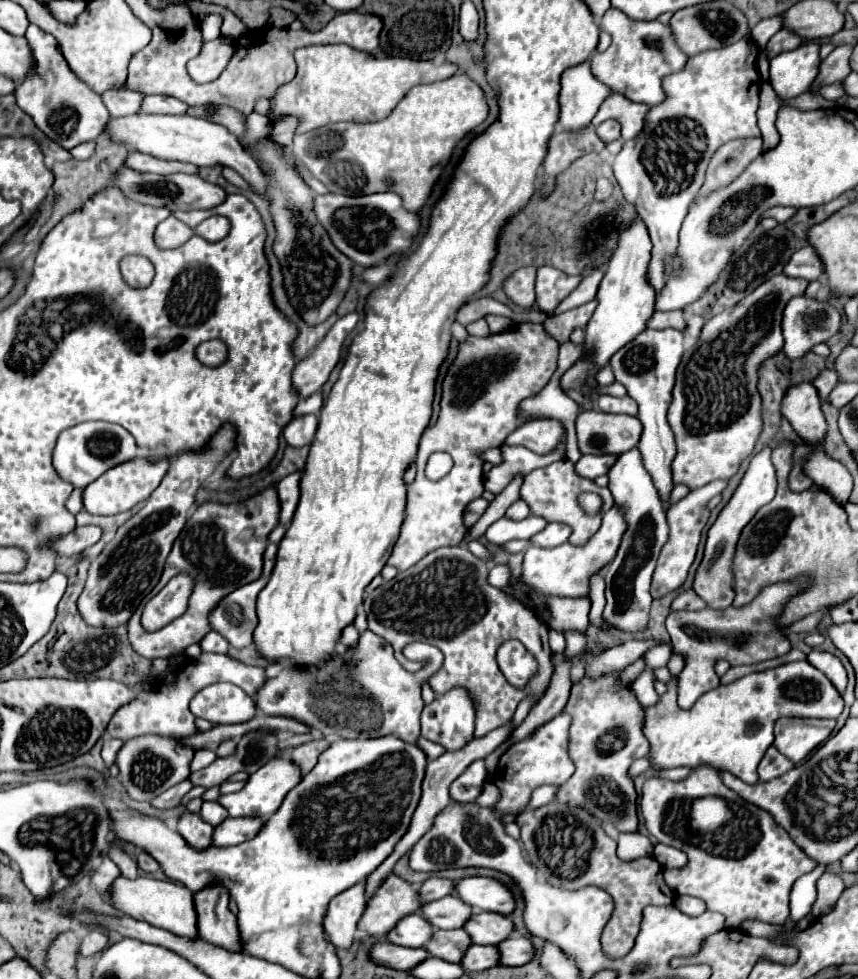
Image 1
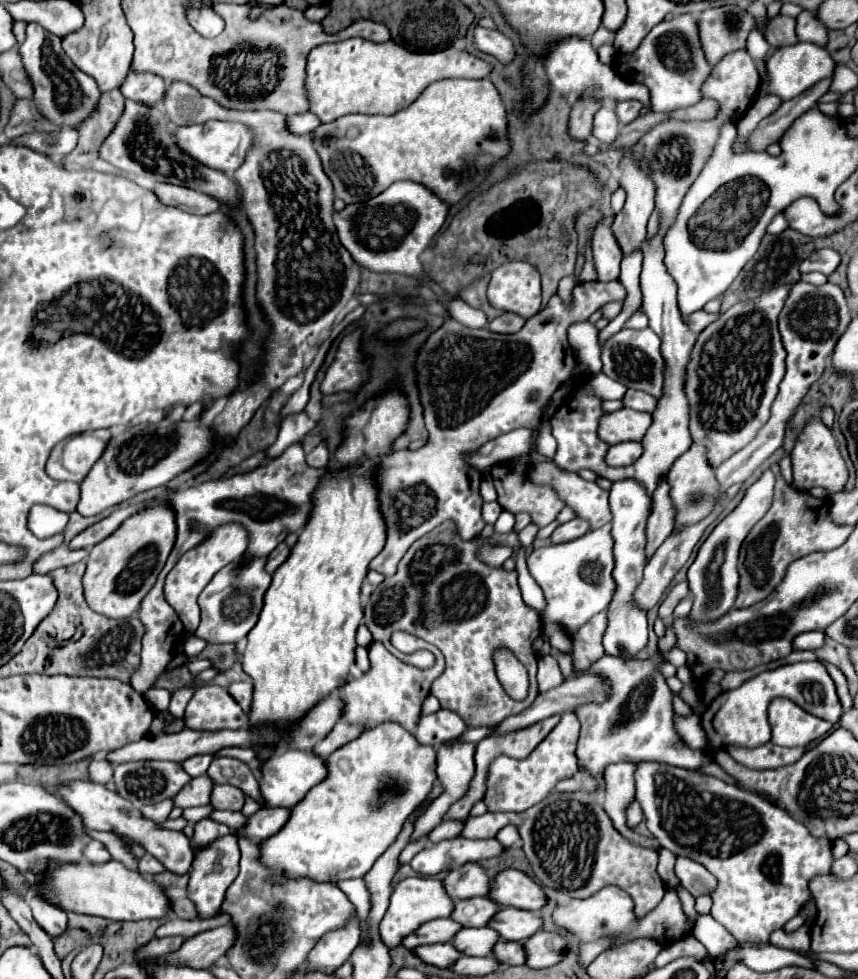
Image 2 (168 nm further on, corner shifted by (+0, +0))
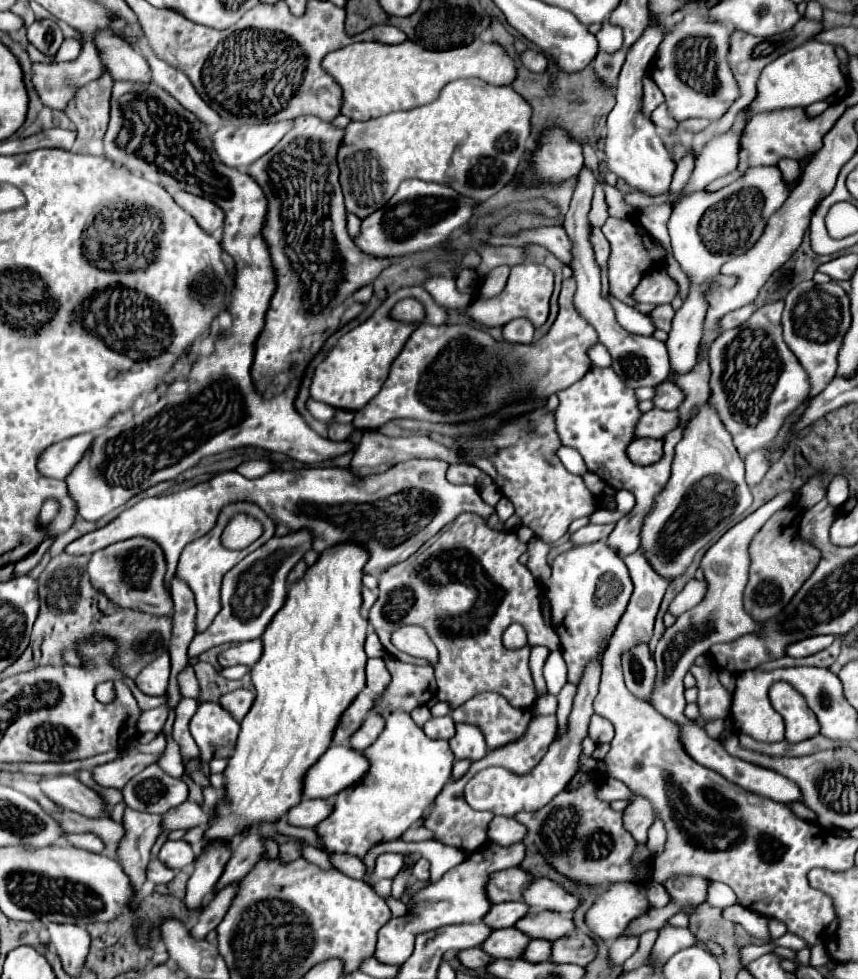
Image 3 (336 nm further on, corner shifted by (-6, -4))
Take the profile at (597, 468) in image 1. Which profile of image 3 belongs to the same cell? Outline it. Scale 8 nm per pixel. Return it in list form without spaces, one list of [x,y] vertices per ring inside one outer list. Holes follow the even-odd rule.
[[[634,439],[628,447],[628,455],[634,463],[650,465],[656,463],[664,455],[664,441],[662,439]]]

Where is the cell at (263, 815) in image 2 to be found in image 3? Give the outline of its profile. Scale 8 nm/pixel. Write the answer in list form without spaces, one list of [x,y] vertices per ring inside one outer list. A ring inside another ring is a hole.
[[[302,799],[294,809],[288,811],[288,823],[296,827],[316,827],[334,809],[332,799]]]

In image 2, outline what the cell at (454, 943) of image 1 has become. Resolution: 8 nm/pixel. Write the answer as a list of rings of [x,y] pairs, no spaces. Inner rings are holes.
[[[462,927],[460,933],[456,933],[450,941],[454,949],[458,949],[462,955],[468,957],[486,957],[492,953],[492,945],[498,941],[498,935],[490,927],[478,927],[478,929],[466,929]]]

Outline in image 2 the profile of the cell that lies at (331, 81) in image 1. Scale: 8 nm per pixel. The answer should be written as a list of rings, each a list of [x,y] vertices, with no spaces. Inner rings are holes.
[[[344,39],[340,43],[324,43],[310,51],[306,65],[306,99],[310,111],[320,119],[320,123],[336,121],[342,115],[362,113],[362,115],[394,115],[408,107],[430,83],[438,79],[482,79],[490,73],[490,65],[466,51],[444,49],[436,53],[412,53],[394,41],[372,43],[366,39]]]

